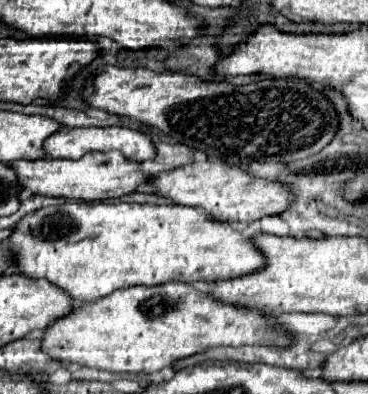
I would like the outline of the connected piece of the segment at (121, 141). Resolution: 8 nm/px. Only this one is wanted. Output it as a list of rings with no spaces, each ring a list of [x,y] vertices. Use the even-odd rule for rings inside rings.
[[[110,126],[110,128],[62,128],[60,132],[52,134],[44,142],[46,156],[52,158],[82,158],[88,152],[108,152],[108,150],[120,150],[130,160],[152,160],[156,156],[156,148],[152,144],[152,138],[144,132],[136,132],[124,126]]]

